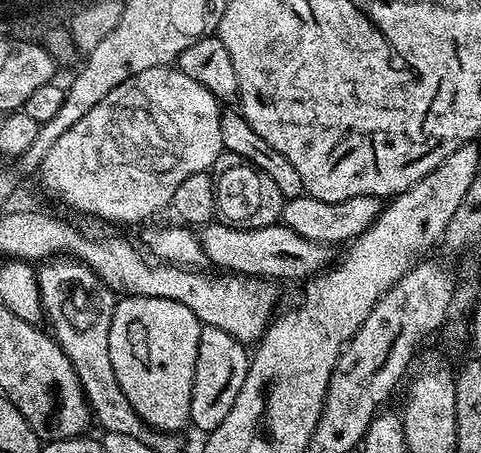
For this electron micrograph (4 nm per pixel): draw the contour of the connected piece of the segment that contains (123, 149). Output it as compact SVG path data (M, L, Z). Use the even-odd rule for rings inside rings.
M178 67L150 68L109 90L77 126L65 130L57 143L42 153L39 180L49 195L64 200L69 207L87 216L108 220L111 224L139 224L157 215L162 208L166 209L177 186L181 186L189 174L207 172L224 151L221 101Z

